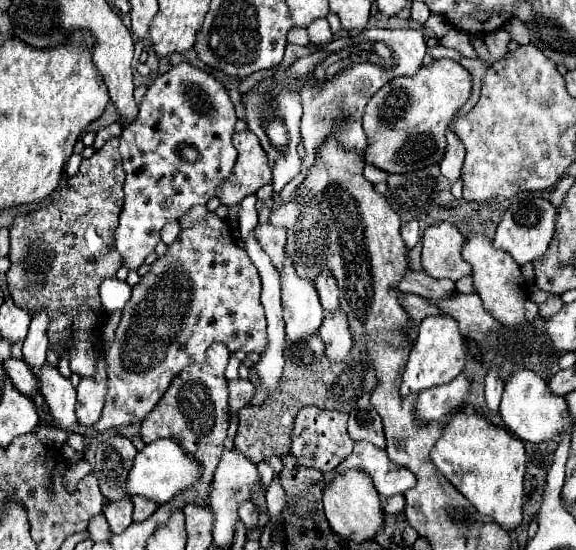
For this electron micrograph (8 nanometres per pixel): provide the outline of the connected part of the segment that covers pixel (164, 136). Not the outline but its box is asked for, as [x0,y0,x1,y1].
[115,63,237,271]

